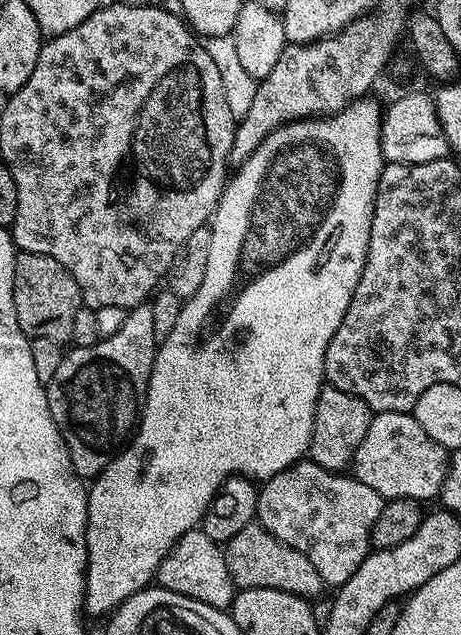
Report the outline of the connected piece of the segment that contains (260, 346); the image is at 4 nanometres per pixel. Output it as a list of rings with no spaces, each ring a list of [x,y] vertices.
[[[364,97],[356,99],[354,103],[348,103],[341,111],[328,117],[310,117],[287,123],[284,127],[272,131],[261,142],[259,149],[255,149],[248,161],[240,164],[226,182],[225,191],[217,202],[217,209],[213,212],[211,220],[211,254],[207,260],[203,285],[199,285],[199,290],[190,299],[182,302],[182,312],[176,320],[175,329],[171,330],[171,335],[160,342],[157,348],[137,430],[133,432],[125,450],[110,461],[107,469],[95,476],[92,480],[93,487],[91,483],[88,488],[84,609],[86,616],[108,616],[123,601],[127,601],[127,597],[150,586],[165,556],[188,531],[194,530],[200,524],[201,518],[209,510],[211,501],[217,496],[217,490],[228,479],[244,477],[264,481],[275,477],[275,473],[283,473],[283,469],[287,469],[292,463],[302,462],[306,458],[313,436],[317,398],[325,383],[327,345],[331,337],[335,337],[347,313],[347,305],[351,305],[351,297],[355,297],[355,285],[359,285],[359,277],[367,261],[373,202],[377,196],[381,171],[387,165],[381,154],[382,114],[382,104],[377,104],[373,97]]]

